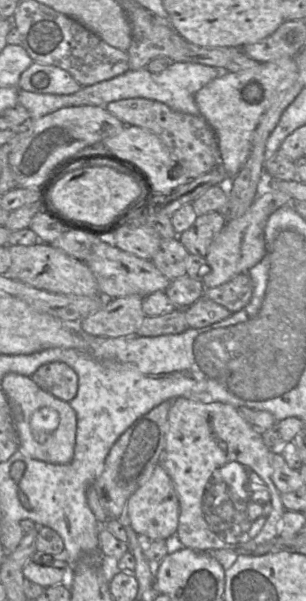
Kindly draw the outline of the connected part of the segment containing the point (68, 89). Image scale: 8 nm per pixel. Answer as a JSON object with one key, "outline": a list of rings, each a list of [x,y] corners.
{"outline":[[[33,62],[20,76],[17,87],[40,94],[69,95],[81,89],[81,85],[65,70],[47,64]]]}

